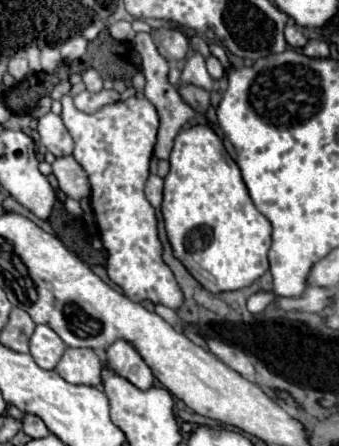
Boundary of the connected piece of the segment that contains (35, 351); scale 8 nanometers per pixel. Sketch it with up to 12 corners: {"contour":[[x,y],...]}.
{"contour":[[49,326],[29,340],[39,368],[53,370],[67,346]]}

